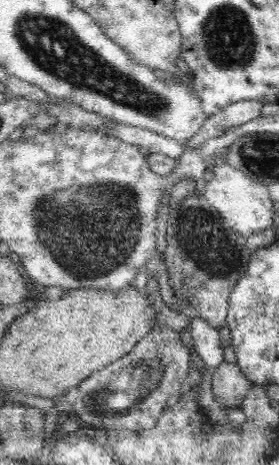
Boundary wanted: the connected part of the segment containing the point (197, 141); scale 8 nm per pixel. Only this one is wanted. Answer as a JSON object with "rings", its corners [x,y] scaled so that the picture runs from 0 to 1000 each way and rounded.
{"rings":[[[875,215],[792,232],[781,241],[756,245],[724,265],[717,280],[656,312],[681,325],[703,323],[699,318],[717,318],[738,301],[803,292],[832,275],[853,275],[853,271],[925,254],[935,247],[932,237],[943,226],[932,217]]]}

